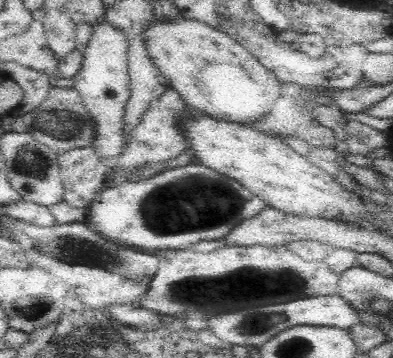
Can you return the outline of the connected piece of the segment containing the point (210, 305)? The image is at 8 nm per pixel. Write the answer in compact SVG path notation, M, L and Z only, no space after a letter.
M279 243L276 245L252 245L248 247L240 247L239 245L234 245L234 247L228 247L226 245L220 247L216 251L211 251L210 253L194 253L194 251L160 251L160 253L156 253L159 259L158 271L156 271L154 277L152 278L151 283L148 283L148 289L146 289L146 293L138 299L135 304L139 305L144 309L148 309L150 311L154 311L157 314L164 314L165 316L175 316L180 312L188 313L192 315L199 315L202 317L210 317L218 314L225 314L228 312L242 312L248 311L250 308L255 308L258 306L265 306L268 304L275 303L288 303L288 301L292 301L295 299L304 299L308 297L318 297L318 296L326 296L326 295L336 295L337 287L339 284L339 274L334 273L329 265L326 264L322 259L316 259L312 261L304 260L301 257L298 257L293 251L290 251L285 246L281 246Z

